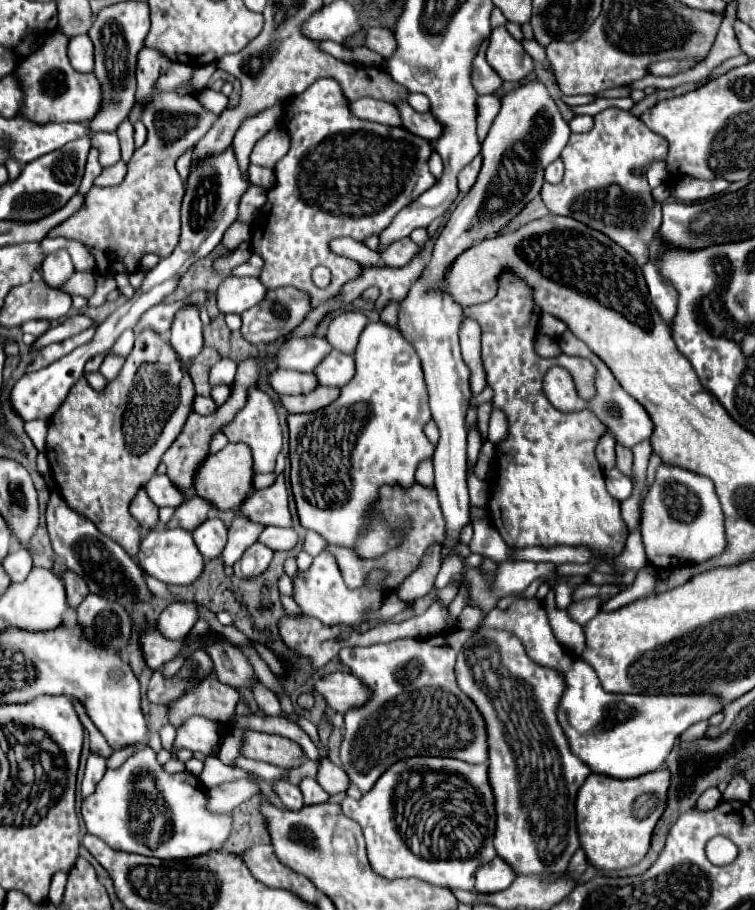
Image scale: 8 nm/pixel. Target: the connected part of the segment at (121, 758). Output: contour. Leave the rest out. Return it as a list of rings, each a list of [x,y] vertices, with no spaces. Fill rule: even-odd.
[[[124,747],[120,750],[114,751],[107,760],[107,768],[118,768],[127,758],[132,756],[134,749],[132,747]]]

